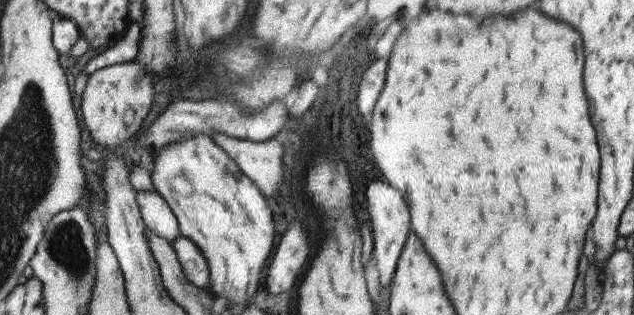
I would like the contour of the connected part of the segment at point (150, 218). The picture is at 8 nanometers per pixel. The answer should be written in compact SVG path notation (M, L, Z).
M154 190L135 192L135 202L145 227L154 235L173 240L179 233L178 222L164 199Z

